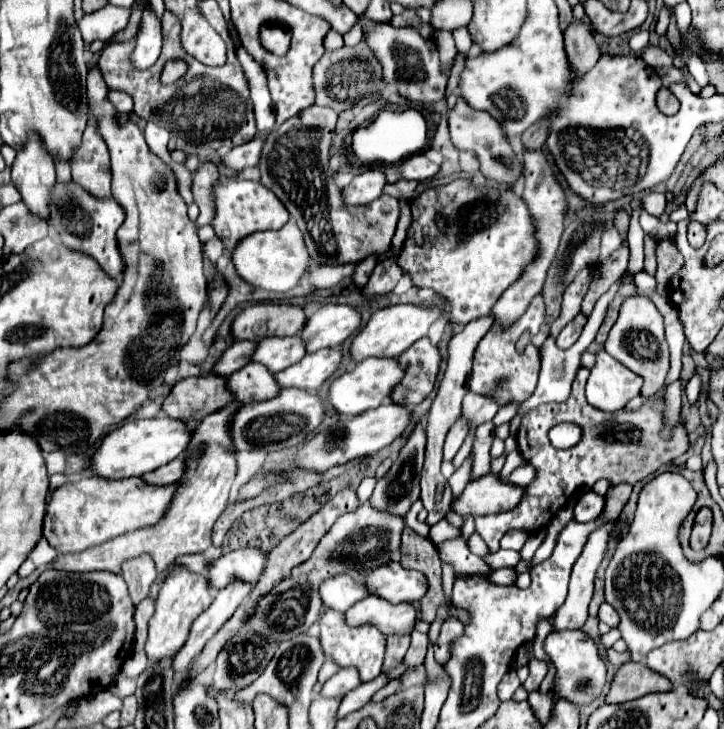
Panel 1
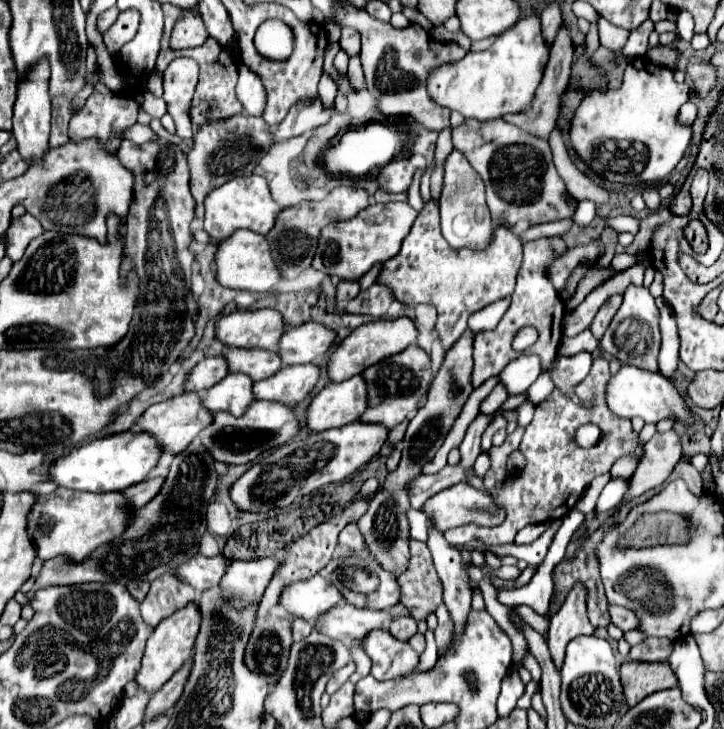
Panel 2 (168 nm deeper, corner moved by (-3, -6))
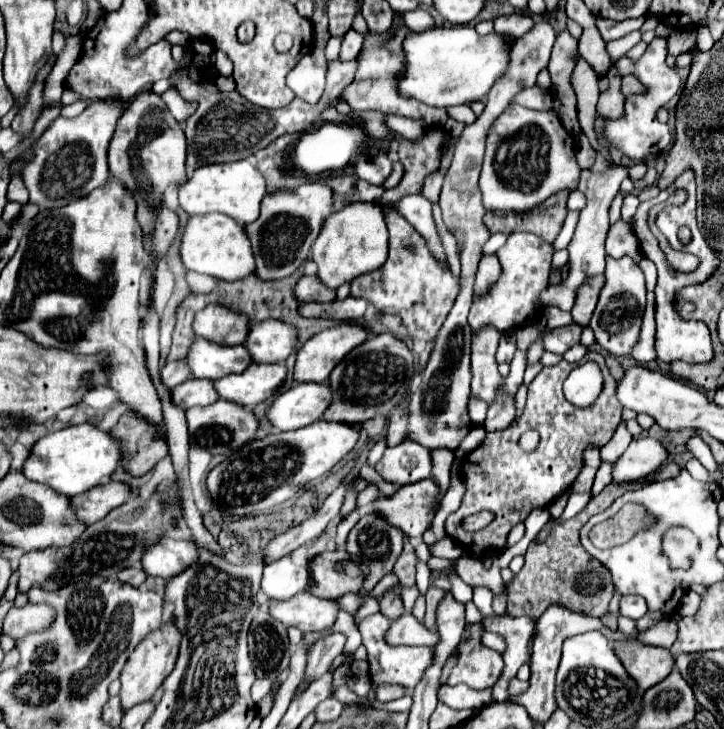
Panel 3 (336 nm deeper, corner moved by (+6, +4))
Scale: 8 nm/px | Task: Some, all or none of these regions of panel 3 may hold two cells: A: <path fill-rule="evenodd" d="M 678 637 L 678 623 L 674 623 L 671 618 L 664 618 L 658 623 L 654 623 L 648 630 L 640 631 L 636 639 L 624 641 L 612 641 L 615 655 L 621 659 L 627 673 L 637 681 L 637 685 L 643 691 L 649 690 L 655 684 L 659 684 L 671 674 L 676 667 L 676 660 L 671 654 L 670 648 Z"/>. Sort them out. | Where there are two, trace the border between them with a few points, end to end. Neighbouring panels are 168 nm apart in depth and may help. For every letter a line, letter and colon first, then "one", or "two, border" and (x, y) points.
A: two, border (636, 639), (653, 645), (669, 649)

